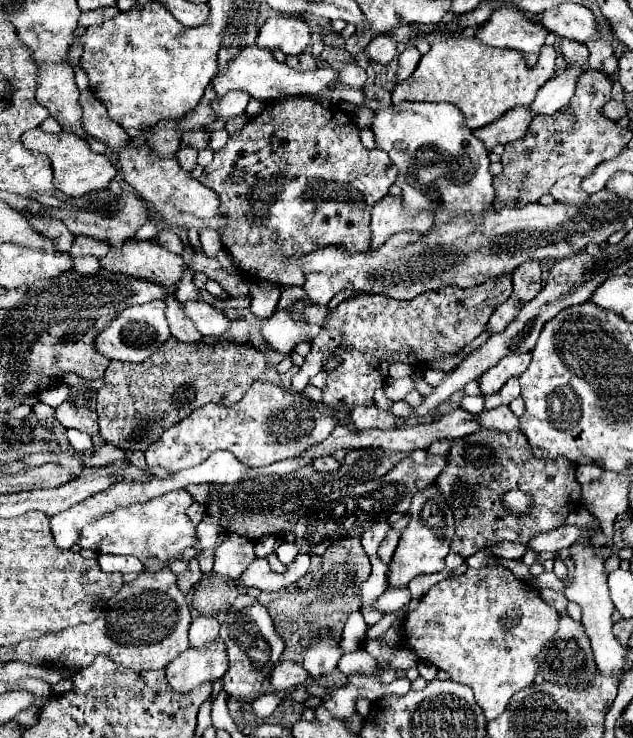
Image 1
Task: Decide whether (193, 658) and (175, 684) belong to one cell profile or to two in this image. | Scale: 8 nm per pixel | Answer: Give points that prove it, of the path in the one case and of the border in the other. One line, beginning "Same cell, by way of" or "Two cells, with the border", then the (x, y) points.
Same cell, by way of (188, 673)

